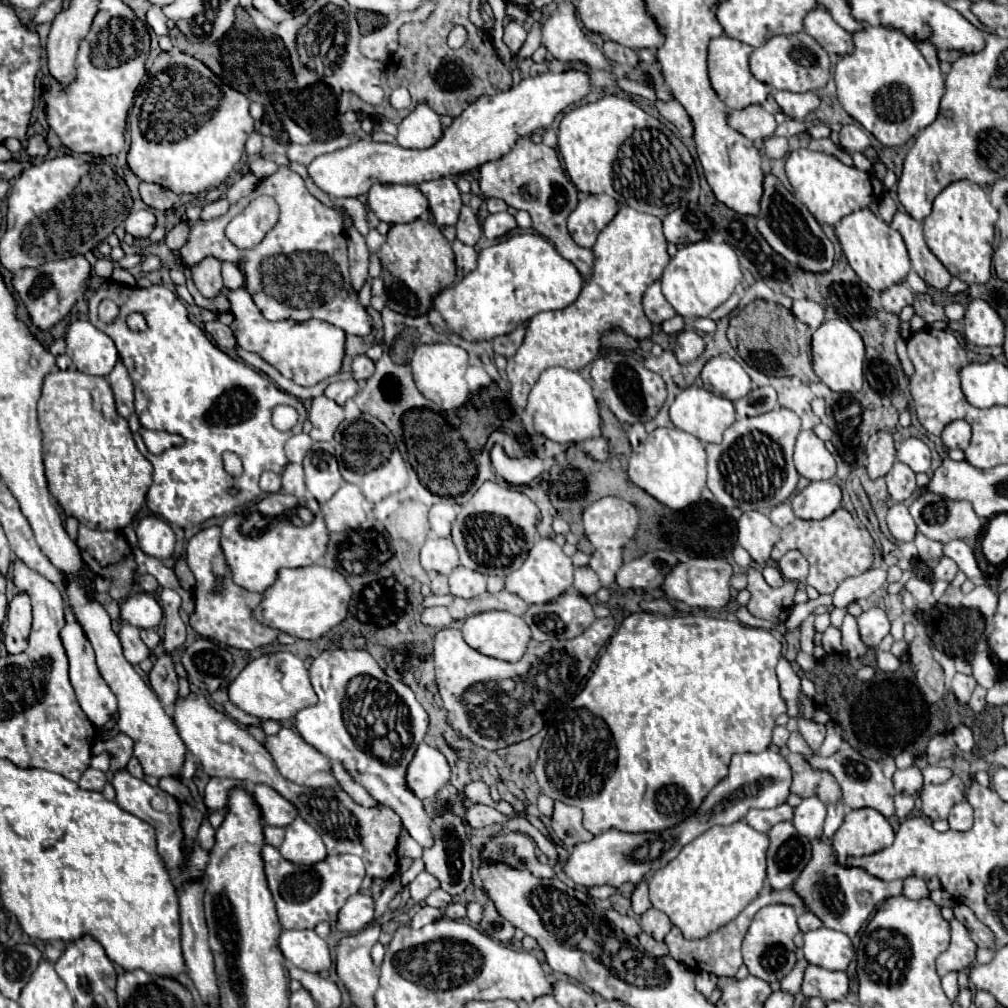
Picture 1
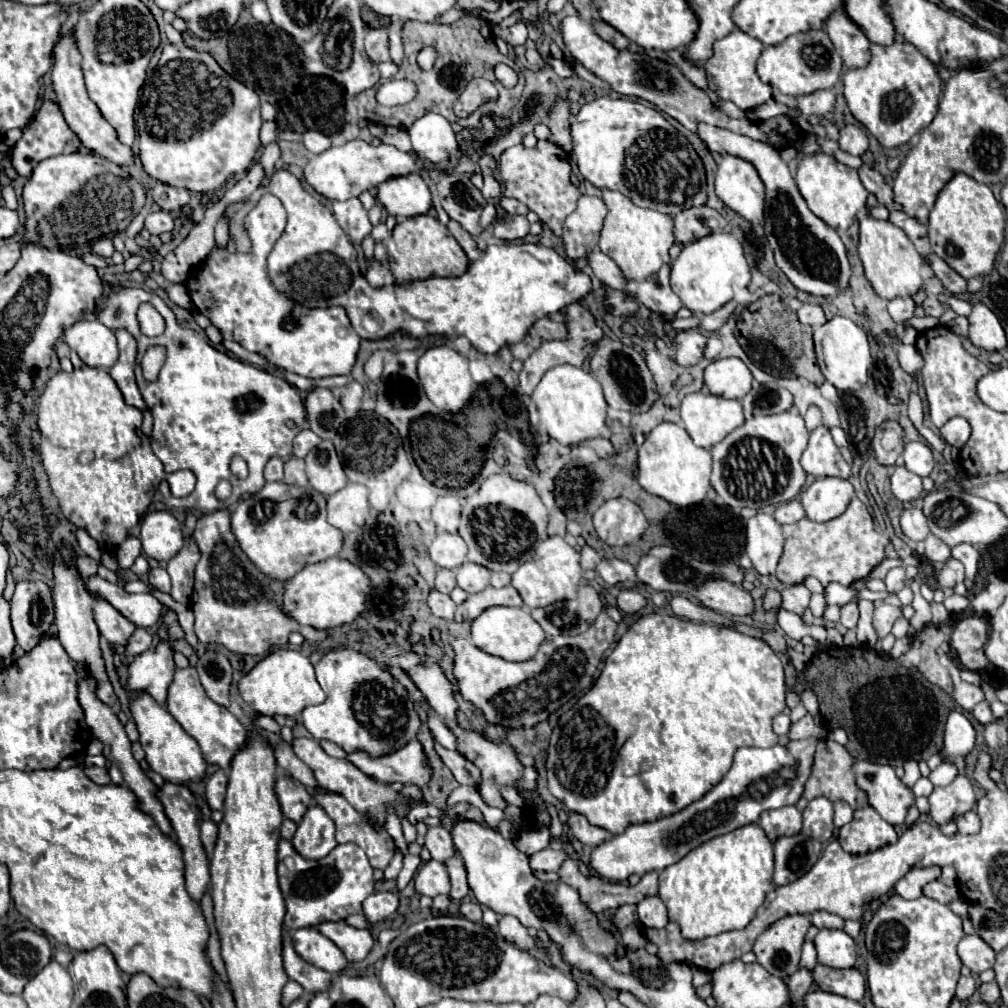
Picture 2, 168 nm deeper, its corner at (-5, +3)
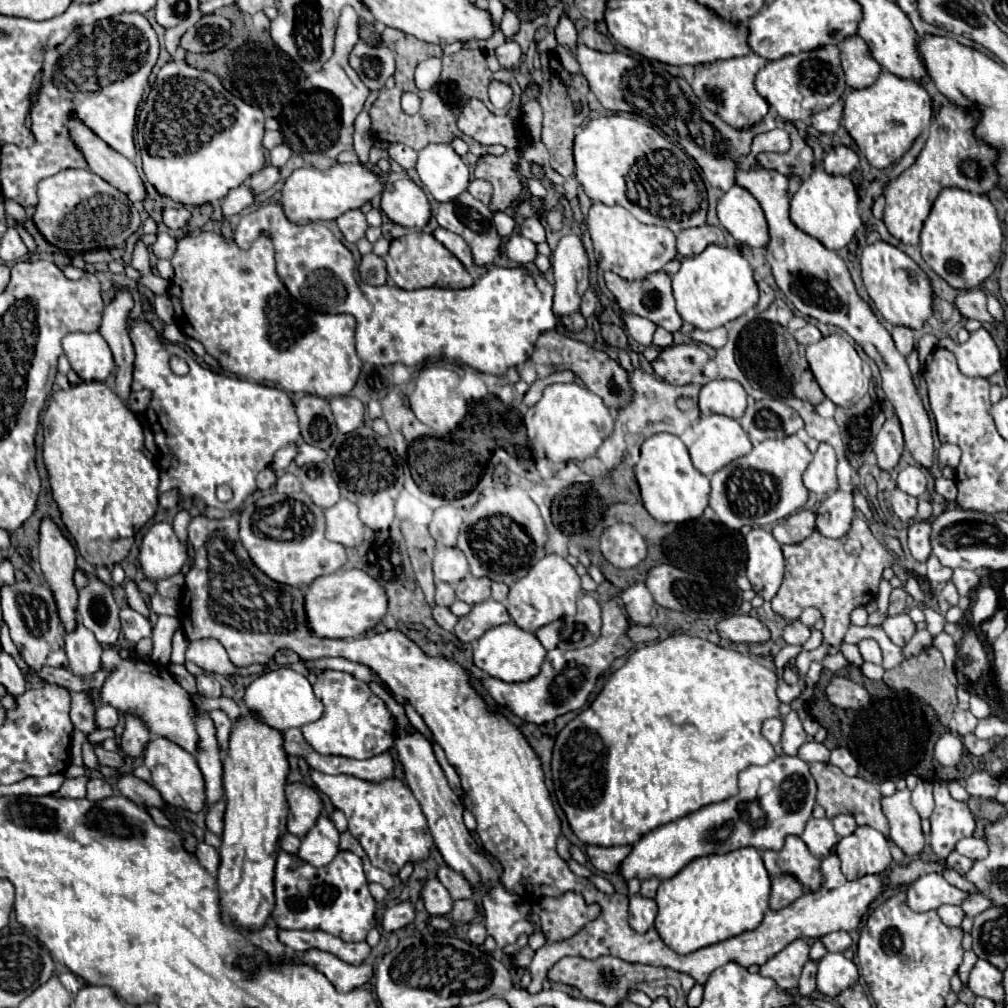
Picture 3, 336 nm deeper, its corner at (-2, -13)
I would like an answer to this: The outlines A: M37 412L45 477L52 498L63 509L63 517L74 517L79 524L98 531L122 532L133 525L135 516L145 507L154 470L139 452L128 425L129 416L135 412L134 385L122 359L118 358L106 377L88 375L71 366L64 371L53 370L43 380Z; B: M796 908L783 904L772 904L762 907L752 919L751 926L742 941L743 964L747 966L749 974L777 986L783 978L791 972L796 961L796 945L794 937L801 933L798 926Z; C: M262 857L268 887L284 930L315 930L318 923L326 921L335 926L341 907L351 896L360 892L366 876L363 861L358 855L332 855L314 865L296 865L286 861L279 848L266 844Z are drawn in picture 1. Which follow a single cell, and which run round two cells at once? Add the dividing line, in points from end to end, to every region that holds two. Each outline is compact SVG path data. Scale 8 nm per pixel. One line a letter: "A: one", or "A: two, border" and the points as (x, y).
A: two, border (106, 377), (113, 395), (116, 411), (121, 416), (127, 418)
B: one
C: one

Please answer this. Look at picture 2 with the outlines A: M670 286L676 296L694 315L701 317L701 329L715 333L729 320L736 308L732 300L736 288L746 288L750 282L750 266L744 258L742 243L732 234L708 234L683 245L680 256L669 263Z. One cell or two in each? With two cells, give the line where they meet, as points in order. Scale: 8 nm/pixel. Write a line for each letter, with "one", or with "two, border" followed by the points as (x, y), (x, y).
A: two, border (731, 300), (710, 313), (700, 316)

